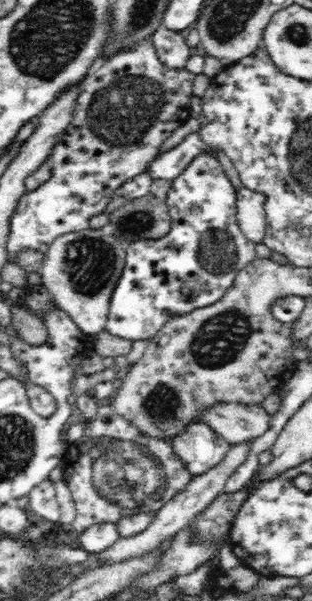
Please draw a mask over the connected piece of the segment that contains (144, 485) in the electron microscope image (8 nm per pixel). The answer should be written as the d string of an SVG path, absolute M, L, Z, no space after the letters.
M99 404L97 415L89 422L81 439L74 442L74 447L75 452L63 462L63 480L70 487L76 508L76 519L70 525L71 534L83 533L97 522L116 522L136 513L155 513L193 479L188 469L177 460L167 440L141 432L133 421L115 412L111 404Z

